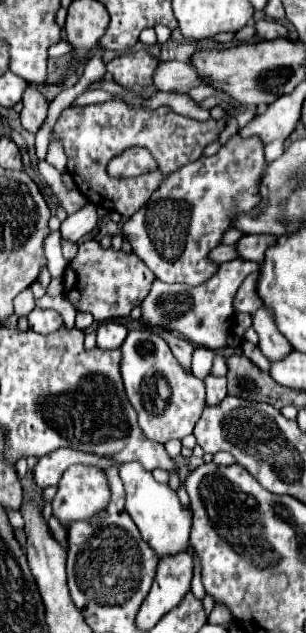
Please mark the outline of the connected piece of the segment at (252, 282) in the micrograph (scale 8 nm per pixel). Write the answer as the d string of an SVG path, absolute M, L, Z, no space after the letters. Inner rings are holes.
M253 273L239 287L239 291L235 295L235 301L233 301L233 307L235 307L237 313L253 315L263 305L261 297L257 295L257 279L259 279L259 273Z

